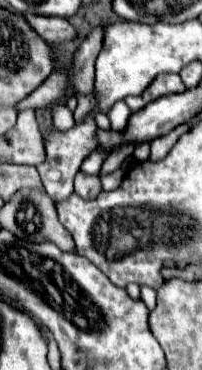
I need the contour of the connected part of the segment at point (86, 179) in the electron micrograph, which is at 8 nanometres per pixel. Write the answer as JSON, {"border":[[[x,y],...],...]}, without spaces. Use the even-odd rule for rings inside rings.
{"border":[[[77,173],[75,175],[75,193],[83,199],[95,199],[101,193],[101,183],[97,175],[85,175],[85,173]]]}

